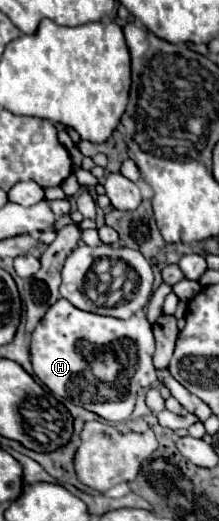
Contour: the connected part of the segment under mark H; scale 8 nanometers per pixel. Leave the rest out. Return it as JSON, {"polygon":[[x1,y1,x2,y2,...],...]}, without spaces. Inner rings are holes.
{"polygon":[[59,299,43,315,41,323,31,333,29,359,35,375,51,389,53,395,79,405,87,411,97,413,105,421,127,421,135,409,135,397,141,387,151,387,155,383,155,369,151,363,155,351,155,341,151,333,151,323,145,313,137,313,131,319,113,319,97,313,87,313,73,307,67,299],[95,341,107,343,109,357,117,365,117,375,113,381,101,381,99,369,91,373,91,365,97,367]]}

